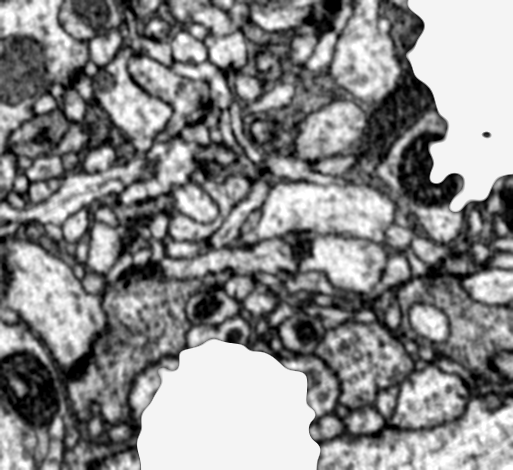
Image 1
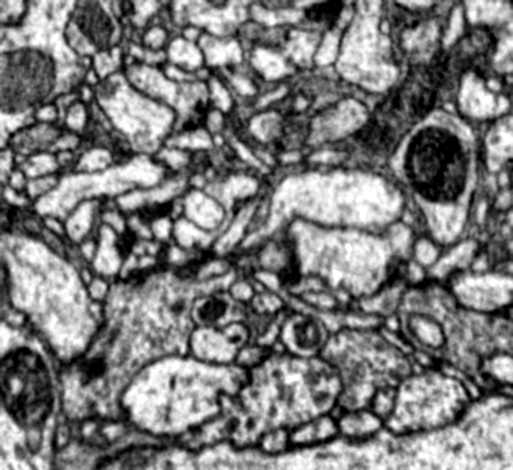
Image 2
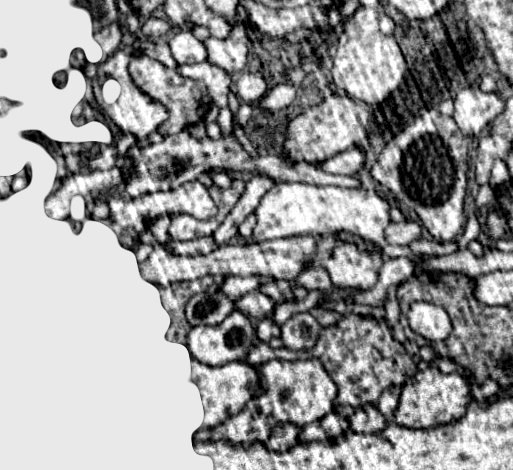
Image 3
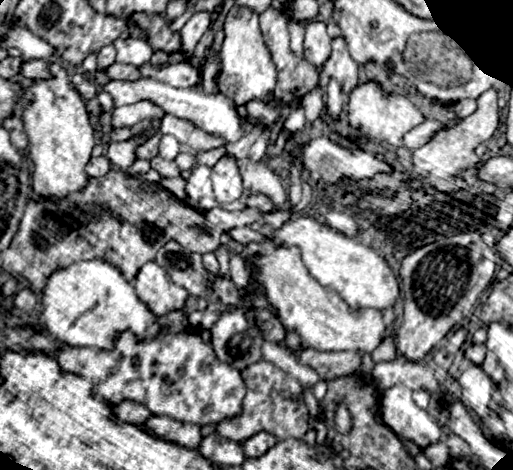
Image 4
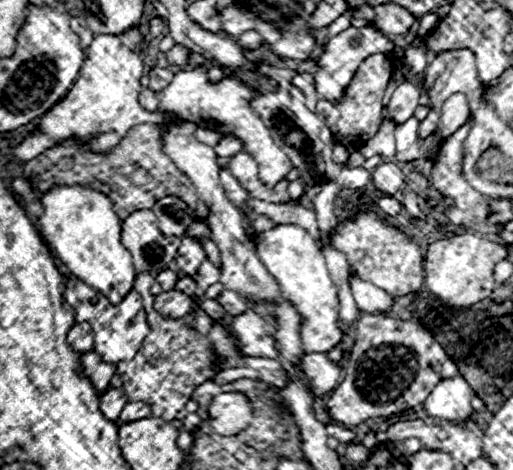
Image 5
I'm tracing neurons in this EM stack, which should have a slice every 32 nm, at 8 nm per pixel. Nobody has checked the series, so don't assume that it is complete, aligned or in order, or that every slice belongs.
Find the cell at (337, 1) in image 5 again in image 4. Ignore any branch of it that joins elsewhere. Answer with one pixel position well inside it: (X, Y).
(199, 23)

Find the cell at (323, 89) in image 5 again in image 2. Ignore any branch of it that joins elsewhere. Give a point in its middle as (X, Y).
(143, 121)

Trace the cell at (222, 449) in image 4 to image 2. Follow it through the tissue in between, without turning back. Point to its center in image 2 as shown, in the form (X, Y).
(364, 424)

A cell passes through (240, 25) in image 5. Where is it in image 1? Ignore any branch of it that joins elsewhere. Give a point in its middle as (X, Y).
(51, 167)

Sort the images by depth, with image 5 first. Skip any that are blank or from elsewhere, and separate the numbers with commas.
5, 3, 1, 2, 4

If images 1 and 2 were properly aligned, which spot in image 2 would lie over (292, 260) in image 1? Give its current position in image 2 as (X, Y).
(296, 259)

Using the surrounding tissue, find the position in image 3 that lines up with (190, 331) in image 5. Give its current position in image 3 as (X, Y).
(335, 322)

